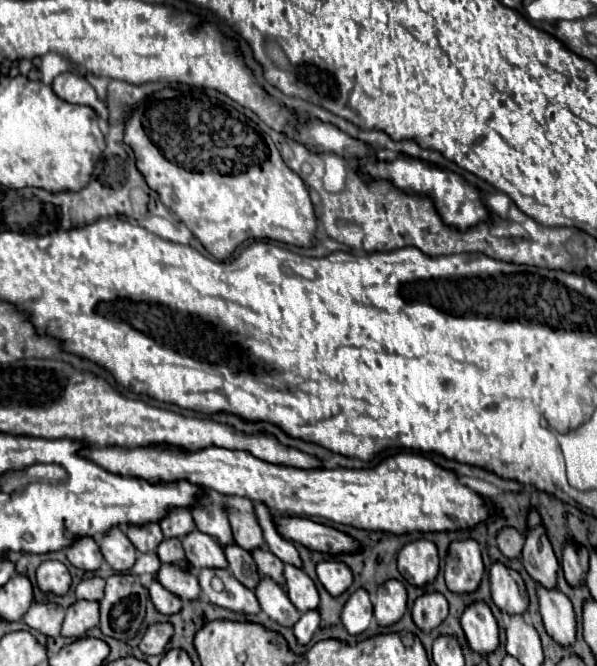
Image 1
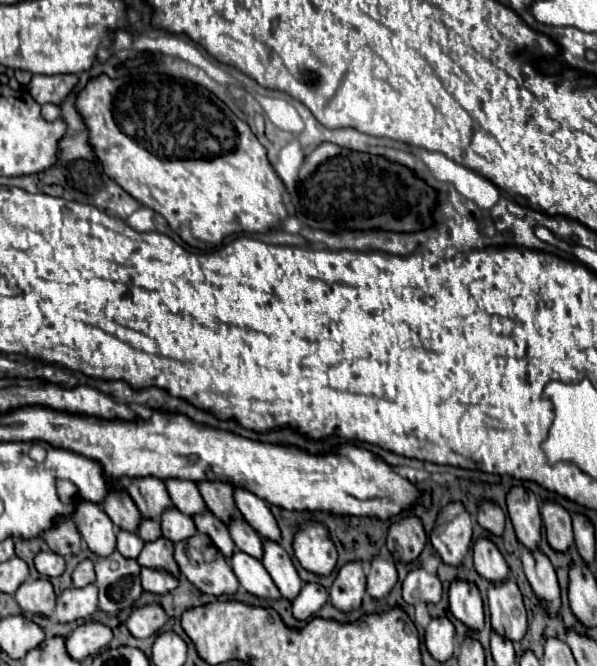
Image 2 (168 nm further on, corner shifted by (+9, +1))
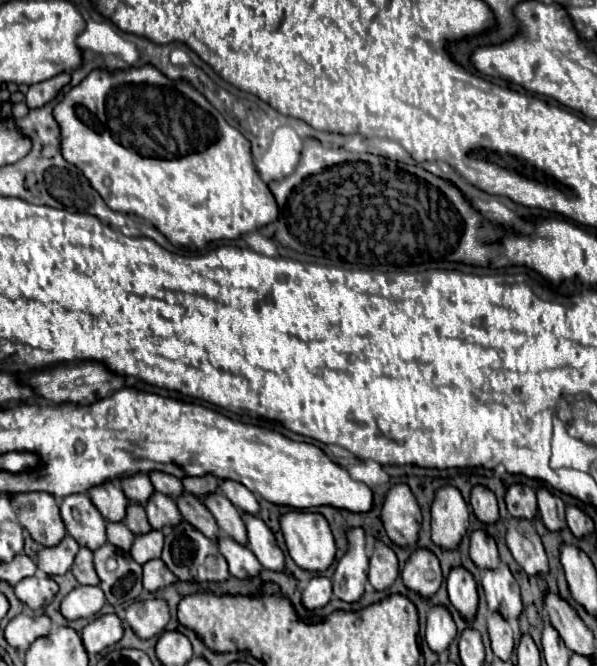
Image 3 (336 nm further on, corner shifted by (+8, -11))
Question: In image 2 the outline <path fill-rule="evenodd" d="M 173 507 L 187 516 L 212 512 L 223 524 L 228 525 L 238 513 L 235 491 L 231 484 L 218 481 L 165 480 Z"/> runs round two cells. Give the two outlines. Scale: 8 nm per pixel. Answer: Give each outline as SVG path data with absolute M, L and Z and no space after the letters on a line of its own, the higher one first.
M170 478L165 480L165 484L173 507L181 513L193 517L208 512L205 500L202 500L201 491L196 482Z
M198 481L197 485L208 511L223 524L228 525L233 521L233 517L238 513L233 486L218 481Z

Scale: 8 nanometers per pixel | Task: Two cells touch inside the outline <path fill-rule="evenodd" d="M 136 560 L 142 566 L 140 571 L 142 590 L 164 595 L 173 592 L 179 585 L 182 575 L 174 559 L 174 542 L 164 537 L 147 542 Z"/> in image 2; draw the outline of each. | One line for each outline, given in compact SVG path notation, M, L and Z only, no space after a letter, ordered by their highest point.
M158 537L154 542L147 542L136 560L142 568L161 569L178 579L182 577L181 569L174 559L174 542L167 538Z
M142 568L140 571L142 590L151 594L164 595L173 592L179 585L179 579L161 569Z

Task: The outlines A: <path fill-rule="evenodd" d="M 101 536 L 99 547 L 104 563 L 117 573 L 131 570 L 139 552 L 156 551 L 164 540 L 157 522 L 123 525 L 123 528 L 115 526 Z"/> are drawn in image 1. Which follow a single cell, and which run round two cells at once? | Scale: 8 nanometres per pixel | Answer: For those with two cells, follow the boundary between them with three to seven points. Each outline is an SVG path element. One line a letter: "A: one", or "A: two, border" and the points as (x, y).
A: two, border (122, 528), (121, 530), (138, 552)

